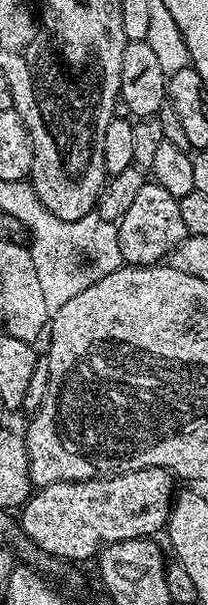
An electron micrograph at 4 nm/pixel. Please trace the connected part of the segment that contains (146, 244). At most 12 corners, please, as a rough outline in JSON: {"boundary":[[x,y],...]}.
{"boundary":[[146,183],[118,222],[129,265],[163,262],[189,236],[180,202]]}

